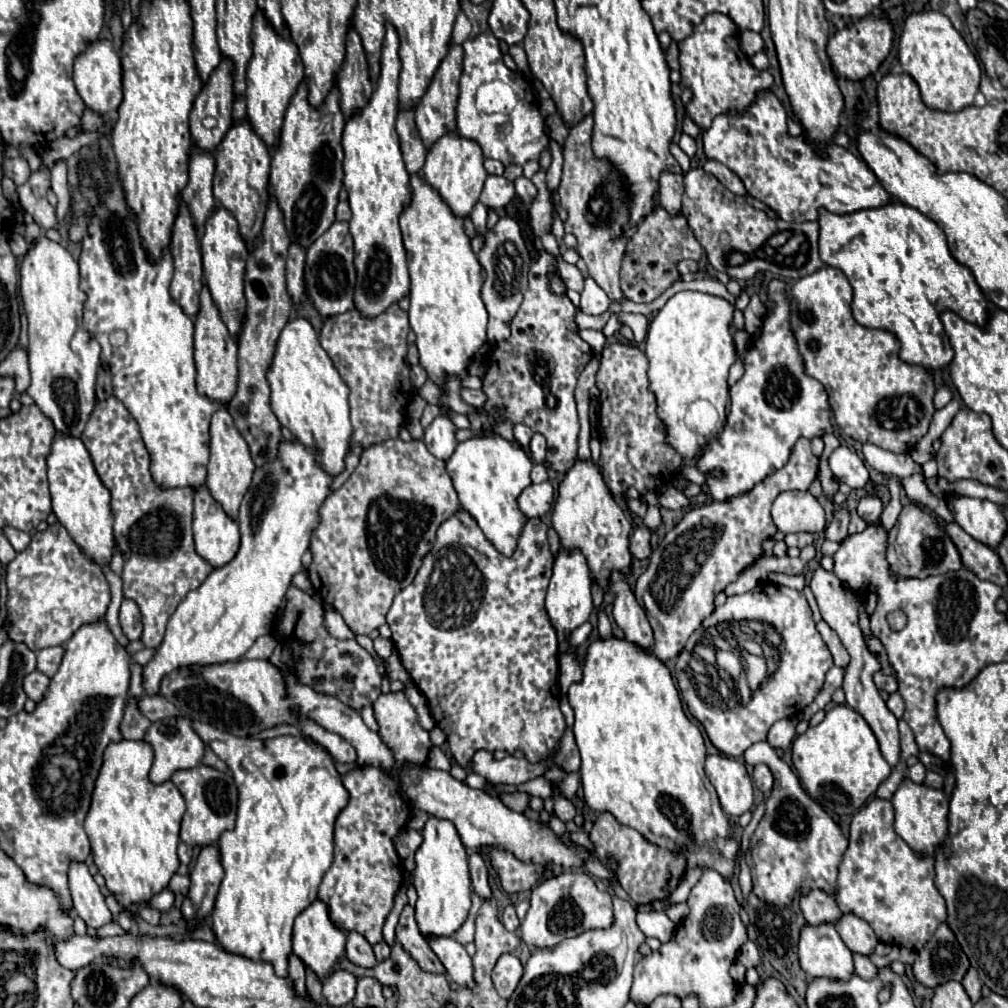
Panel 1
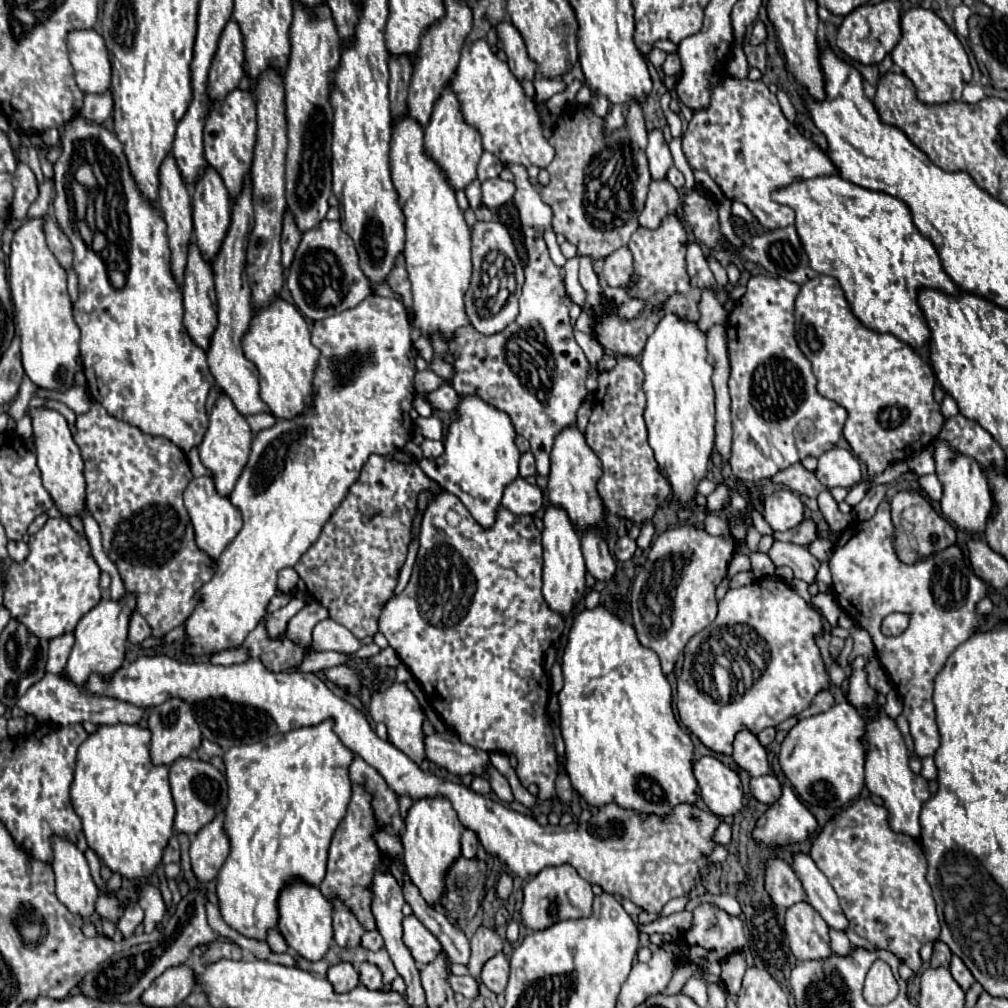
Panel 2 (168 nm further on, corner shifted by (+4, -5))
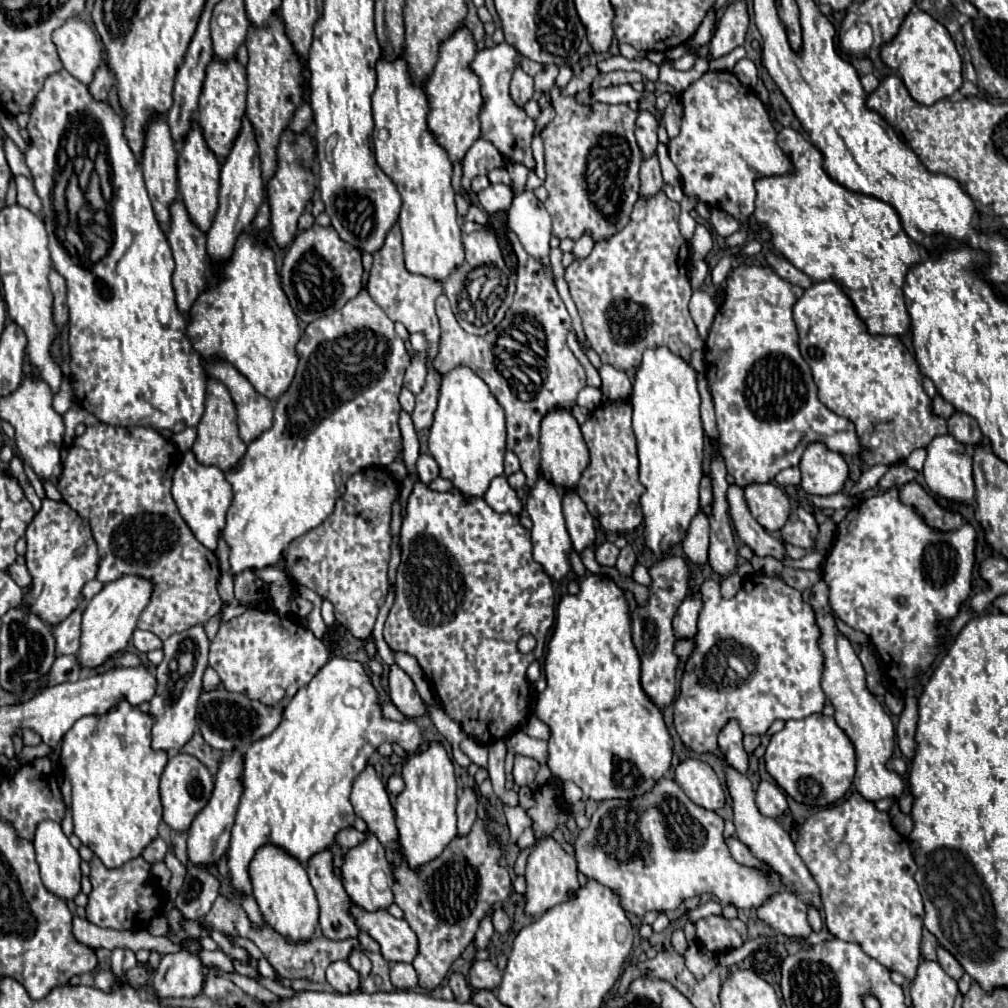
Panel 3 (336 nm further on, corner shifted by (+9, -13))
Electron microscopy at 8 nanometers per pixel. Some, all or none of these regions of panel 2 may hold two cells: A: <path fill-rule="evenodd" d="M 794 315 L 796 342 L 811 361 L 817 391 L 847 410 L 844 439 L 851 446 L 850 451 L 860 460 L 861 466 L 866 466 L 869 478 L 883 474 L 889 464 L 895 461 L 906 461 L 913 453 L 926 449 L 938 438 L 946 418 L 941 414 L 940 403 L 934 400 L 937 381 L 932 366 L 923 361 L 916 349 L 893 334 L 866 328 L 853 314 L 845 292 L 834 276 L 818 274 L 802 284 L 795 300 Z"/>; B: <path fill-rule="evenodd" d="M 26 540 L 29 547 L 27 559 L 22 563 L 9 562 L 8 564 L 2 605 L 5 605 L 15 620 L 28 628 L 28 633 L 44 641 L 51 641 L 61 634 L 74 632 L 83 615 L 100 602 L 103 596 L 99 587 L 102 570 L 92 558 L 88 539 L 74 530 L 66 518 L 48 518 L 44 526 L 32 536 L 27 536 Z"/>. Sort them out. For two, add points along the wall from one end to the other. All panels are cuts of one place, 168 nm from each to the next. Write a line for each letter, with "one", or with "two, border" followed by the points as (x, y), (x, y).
A: one
B: one

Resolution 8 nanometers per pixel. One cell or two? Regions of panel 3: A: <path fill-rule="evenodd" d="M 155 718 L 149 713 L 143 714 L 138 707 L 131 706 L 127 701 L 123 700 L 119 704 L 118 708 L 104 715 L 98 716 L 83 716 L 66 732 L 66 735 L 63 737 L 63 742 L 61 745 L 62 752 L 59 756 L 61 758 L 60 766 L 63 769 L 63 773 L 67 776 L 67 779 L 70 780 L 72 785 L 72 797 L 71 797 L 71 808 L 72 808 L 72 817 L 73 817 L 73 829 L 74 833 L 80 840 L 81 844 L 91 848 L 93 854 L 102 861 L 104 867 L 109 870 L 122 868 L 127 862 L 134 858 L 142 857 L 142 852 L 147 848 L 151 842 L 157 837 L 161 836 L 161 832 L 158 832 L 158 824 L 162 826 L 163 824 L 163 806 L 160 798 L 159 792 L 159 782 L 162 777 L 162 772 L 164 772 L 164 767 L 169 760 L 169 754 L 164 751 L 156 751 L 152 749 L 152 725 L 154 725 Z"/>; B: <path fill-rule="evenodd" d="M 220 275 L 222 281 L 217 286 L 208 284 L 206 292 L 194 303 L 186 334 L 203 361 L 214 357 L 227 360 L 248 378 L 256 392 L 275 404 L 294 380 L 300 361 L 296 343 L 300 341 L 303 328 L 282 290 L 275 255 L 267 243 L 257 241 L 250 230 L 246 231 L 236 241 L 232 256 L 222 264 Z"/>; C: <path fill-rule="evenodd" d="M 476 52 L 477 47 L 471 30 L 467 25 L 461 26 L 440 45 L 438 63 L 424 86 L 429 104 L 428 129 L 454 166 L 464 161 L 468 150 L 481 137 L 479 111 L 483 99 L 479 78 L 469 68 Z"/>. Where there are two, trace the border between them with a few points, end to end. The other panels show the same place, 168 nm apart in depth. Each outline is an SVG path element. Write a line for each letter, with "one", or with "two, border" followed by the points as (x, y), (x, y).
A: one
B: one
C: one

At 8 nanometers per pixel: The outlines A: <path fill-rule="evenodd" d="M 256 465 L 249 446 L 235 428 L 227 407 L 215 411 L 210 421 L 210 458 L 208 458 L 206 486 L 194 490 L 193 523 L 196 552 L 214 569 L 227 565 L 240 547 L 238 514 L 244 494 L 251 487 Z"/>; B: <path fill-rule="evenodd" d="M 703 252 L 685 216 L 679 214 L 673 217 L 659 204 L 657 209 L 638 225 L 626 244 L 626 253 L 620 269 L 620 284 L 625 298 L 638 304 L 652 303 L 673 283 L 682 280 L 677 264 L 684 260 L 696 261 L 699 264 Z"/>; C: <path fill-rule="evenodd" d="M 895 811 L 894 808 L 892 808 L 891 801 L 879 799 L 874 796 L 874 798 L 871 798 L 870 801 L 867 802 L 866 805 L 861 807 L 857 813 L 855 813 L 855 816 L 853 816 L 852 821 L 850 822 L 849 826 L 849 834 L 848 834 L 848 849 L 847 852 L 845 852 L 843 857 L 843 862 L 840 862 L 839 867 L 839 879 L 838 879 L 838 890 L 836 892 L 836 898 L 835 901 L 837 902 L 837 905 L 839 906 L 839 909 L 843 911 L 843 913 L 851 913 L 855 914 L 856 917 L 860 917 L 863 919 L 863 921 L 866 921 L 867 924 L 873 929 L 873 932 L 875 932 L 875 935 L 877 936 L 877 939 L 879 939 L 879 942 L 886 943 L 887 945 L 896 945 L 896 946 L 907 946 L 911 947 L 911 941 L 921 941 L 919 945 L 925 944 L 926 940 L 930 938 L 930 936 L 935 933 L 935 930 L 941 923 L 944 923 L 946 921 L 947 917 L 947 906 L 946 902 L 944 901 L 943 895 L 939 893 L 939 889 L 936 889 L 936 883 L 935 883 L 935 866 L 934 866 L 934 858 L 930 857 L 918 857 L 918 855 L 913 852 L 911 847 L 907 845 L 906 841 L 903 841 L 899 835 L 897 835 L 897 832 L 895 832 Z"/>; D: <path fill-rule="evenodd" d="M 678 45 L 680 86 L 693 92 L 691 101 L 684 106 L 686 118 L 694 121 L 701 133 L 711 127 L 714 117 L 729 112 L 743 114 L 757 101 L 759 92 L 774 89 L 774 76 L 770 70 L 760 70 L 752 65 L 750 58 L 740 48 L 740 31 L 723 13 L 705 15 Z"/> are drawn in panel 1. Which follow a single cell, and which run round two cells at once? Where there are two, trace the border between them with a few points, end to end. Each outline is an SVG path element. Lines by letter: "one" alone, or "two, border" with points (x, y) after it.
A: two, border (206, 486), (210, 496), (222, 510), (237, 522)
B: one
C: one
D: one

